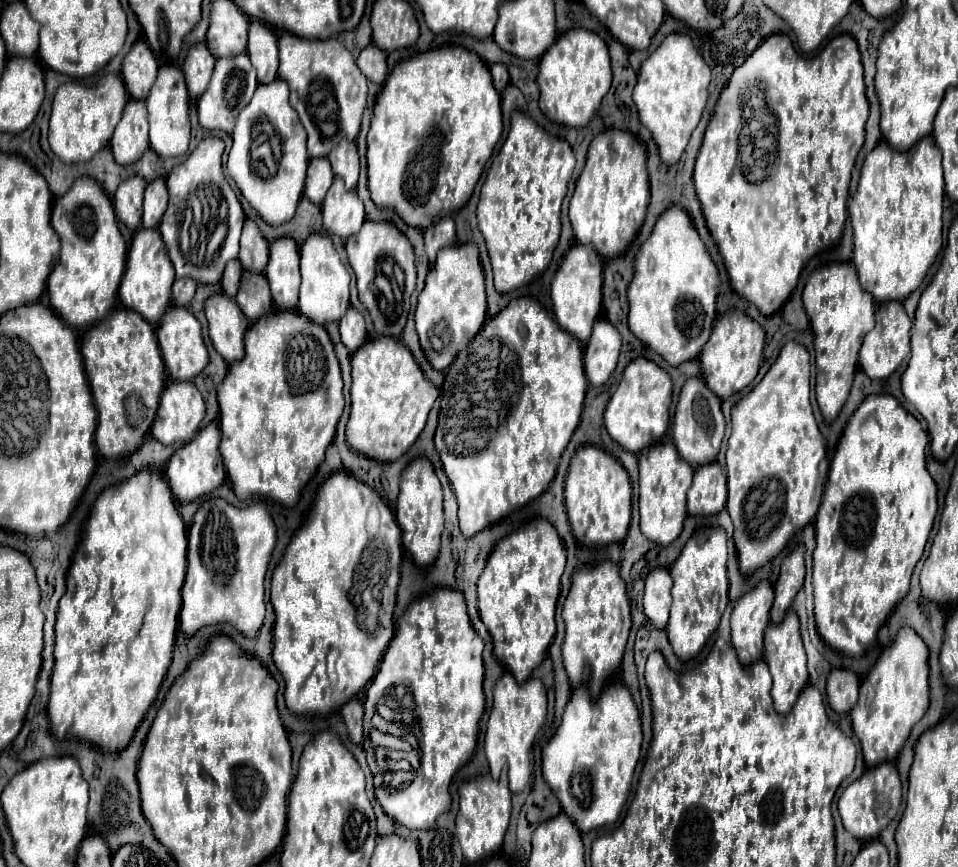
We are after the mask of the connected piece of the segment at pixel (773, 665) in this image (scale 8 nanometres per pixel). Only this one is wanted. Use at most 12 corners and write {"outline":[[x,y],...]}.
{"outline":[[790,609],[764,633],[772,699],[788,713],[808,683],[800,623]]}

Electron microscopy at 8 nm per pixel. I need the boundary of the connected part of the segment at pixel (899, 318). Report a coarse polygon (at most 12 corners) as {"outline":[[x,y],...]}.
{"outline":[[902,303],[880,305],[860,349],[870,379],[888,377],[910,355]]}

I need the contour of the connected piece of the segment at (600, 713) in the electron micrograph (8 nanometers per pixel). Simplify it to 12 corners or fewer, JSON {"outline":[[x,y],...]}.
{"outline":[[624,685],[574,689],[542,771],[588,833],[618,819],[642,745]]}

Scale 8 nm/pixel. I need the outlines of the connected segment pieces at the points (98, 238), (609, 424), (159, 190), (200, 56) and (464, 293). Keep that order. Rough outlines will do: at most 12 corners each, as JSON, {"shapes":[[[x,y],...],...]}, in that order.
{"shapes":[[[104,187],[56,201],[50,303],[70,327],[102,321],[128,253]],[[650,359],[630,361],[604,425],[630,453],[670,425],[672,379]],[[160,177],[144,195],[144,227],[156,229],[168,207],[168,187]],[[204,43],[190,47],[182,71],[188,93],[208,89],[216,59]],[[476,245],[440,249],[418,297],[416,329],[446,371],[482,329]]]}

